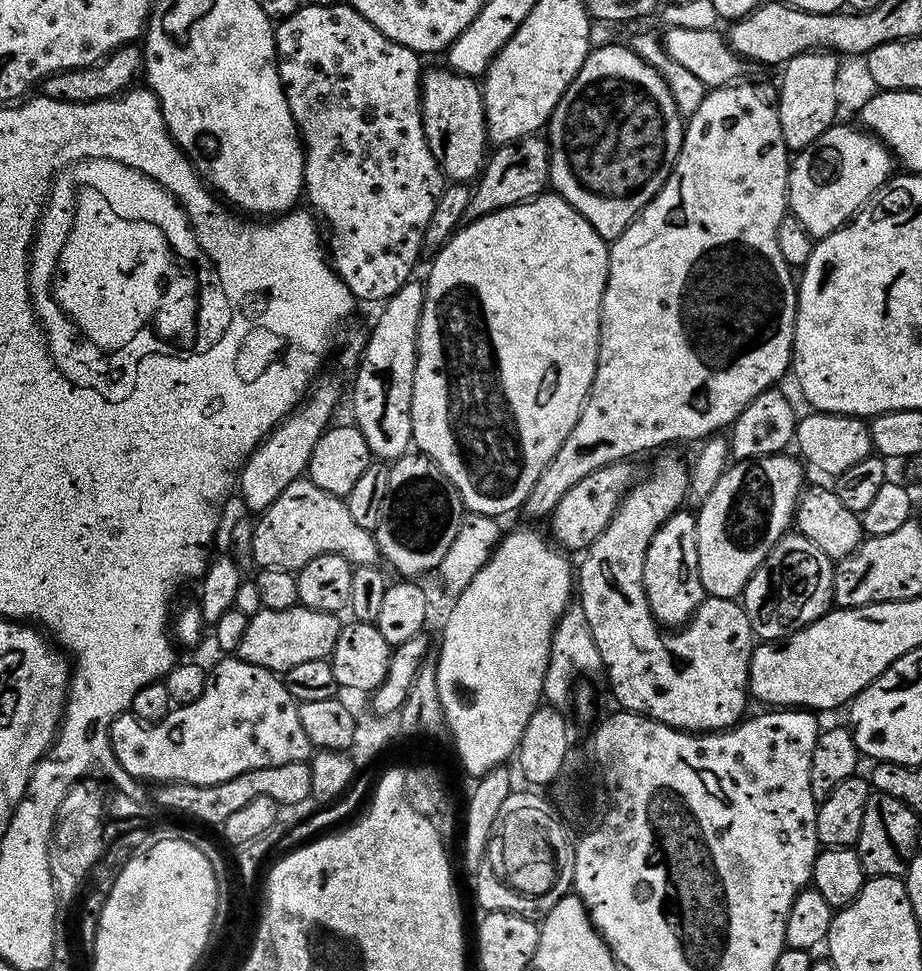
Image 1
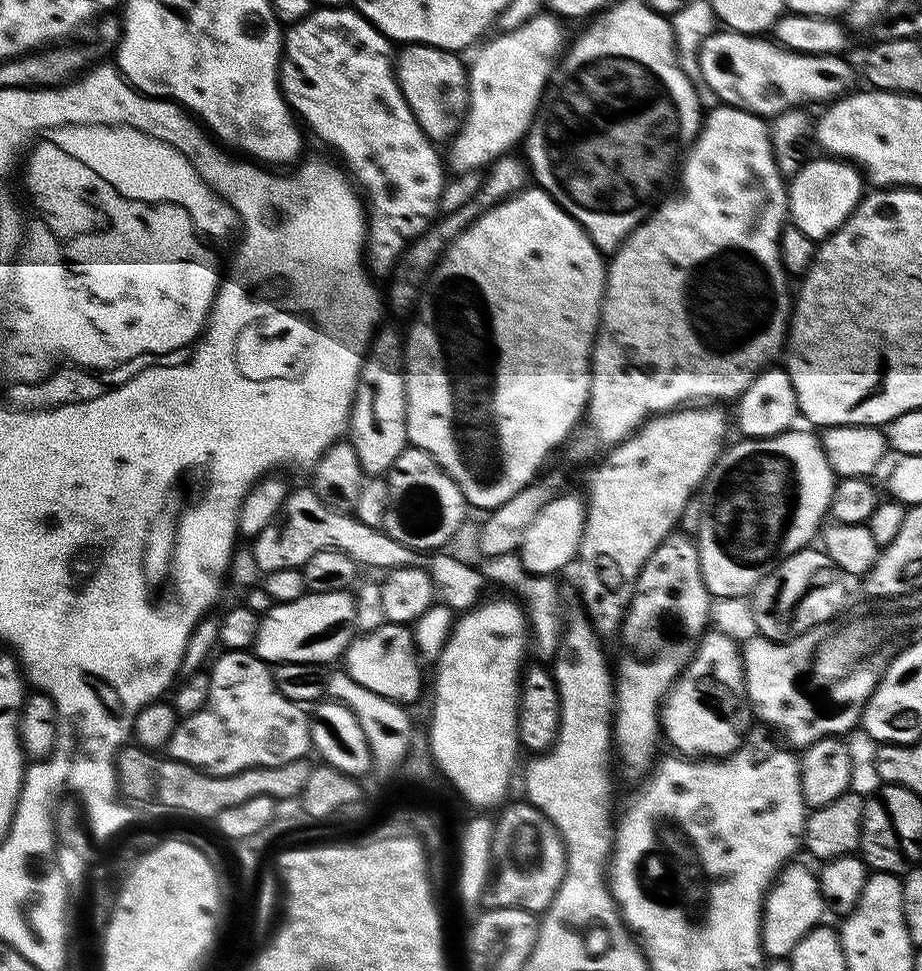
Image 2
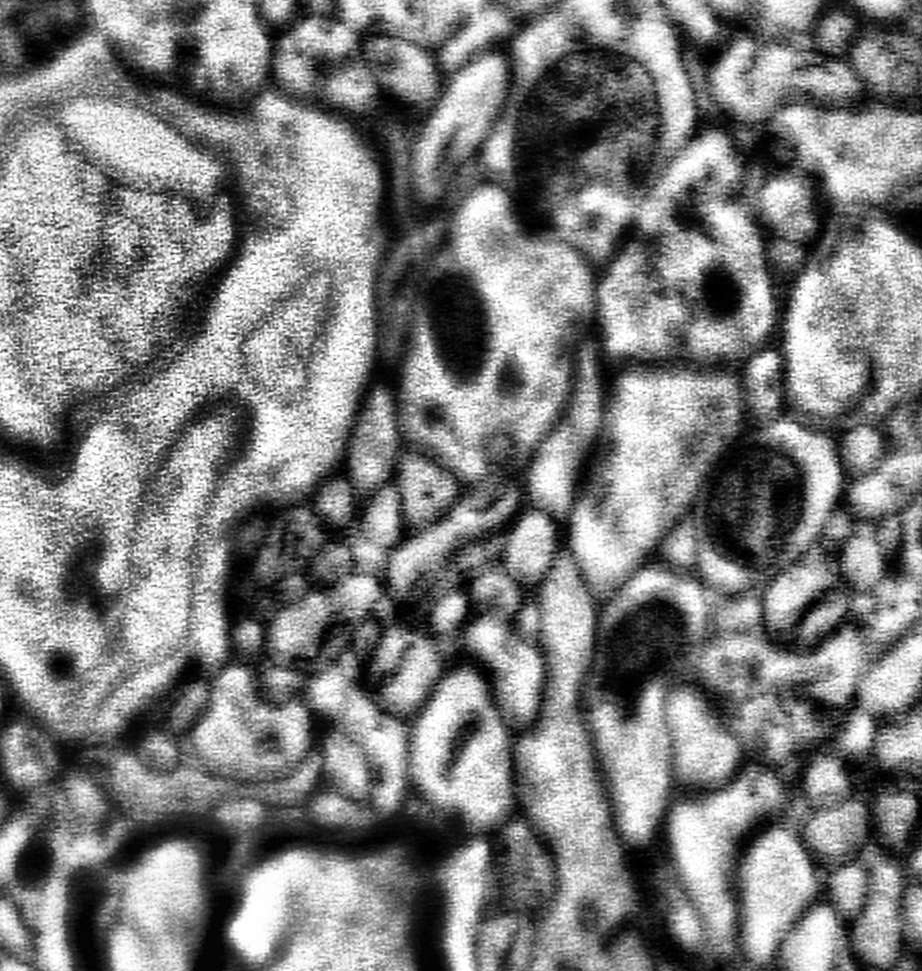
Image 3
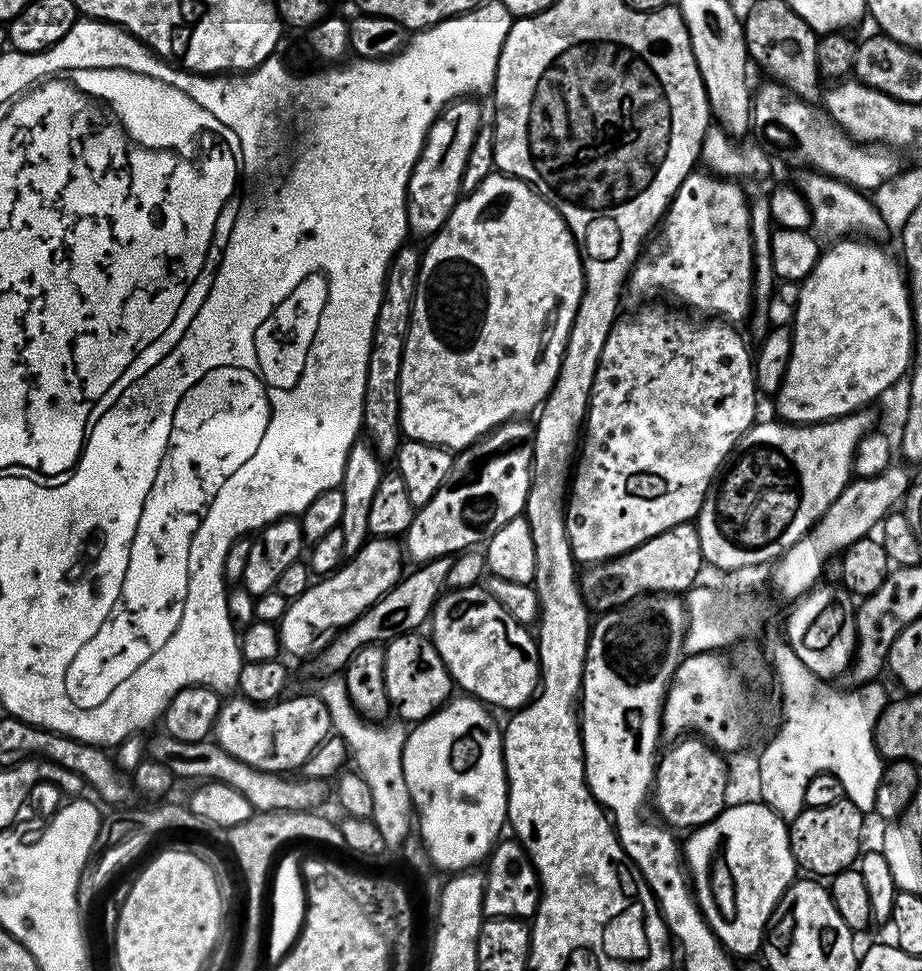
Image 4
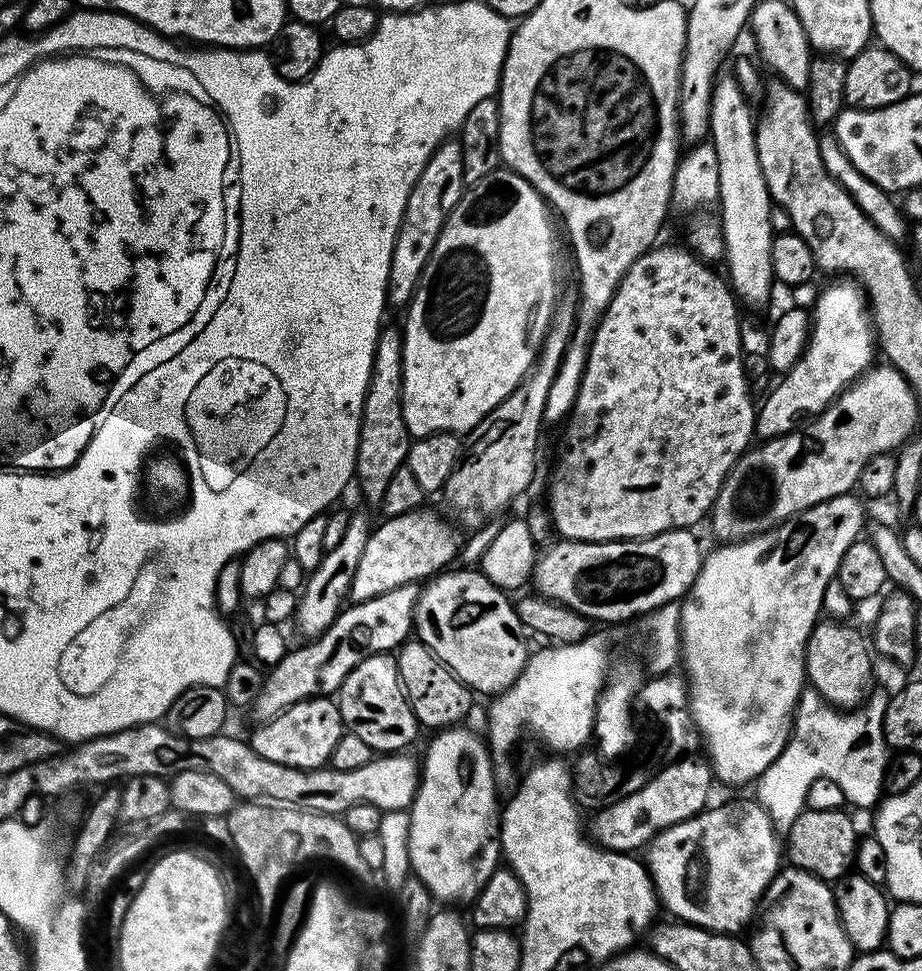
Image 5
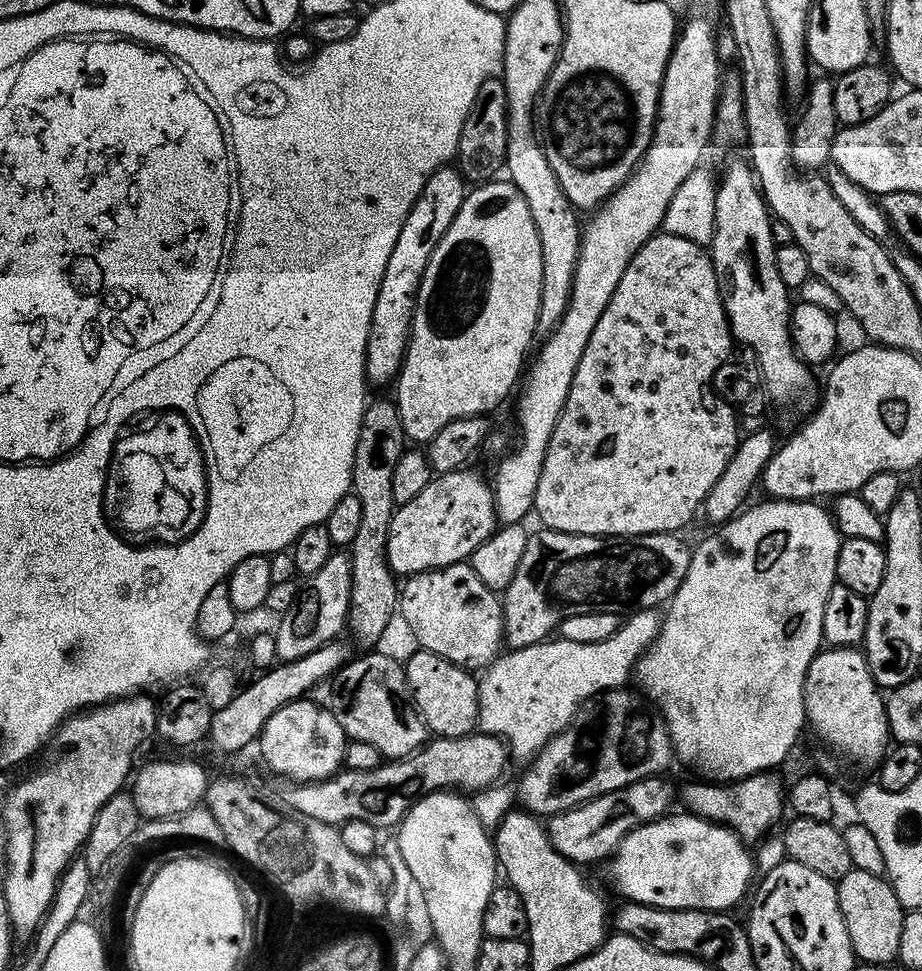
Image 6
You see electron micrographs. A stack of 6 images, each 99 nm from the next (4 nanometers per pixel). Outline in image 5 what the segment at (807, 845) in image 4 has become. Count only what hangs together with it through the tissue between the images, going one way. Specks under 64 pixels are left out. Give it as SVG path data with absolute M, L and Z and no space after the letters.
M805 807L798 818L794 818L794 826L790 826L786 833L786 856L792 859L789 860L791 867L800 868L825 882L835 882L849 875L856 858L858 835L855 822L846 813L839 808L814 810Z

